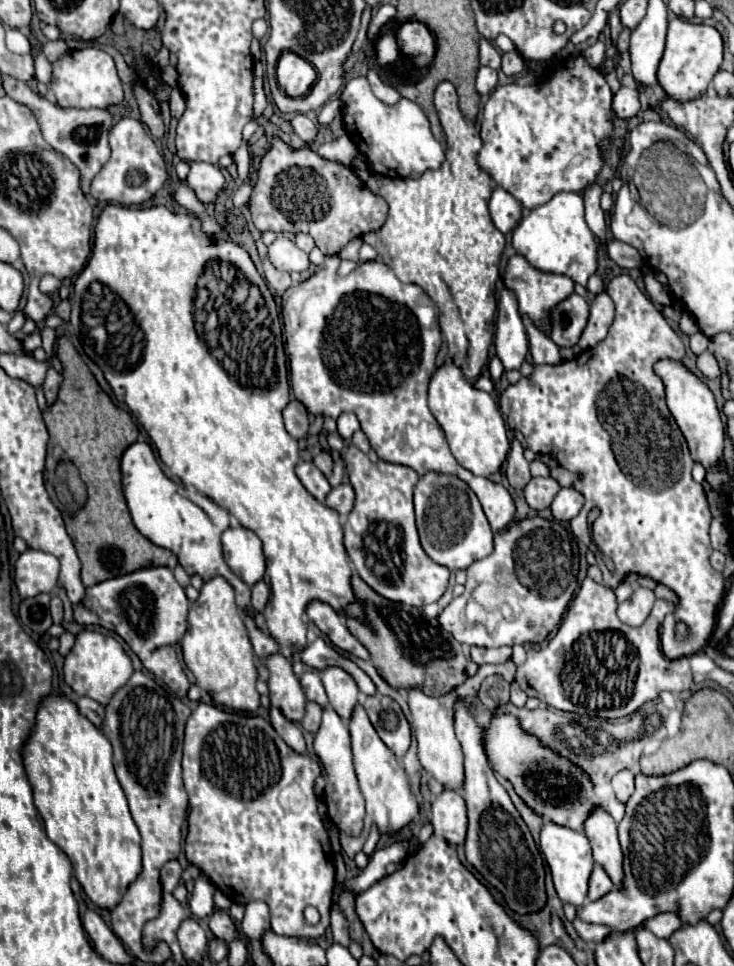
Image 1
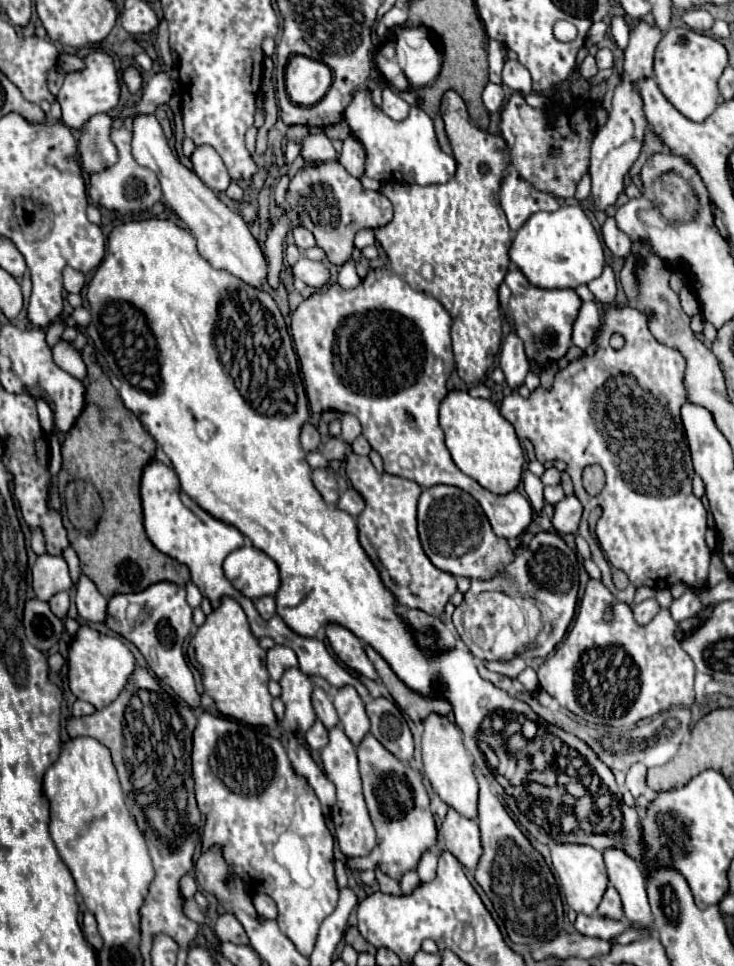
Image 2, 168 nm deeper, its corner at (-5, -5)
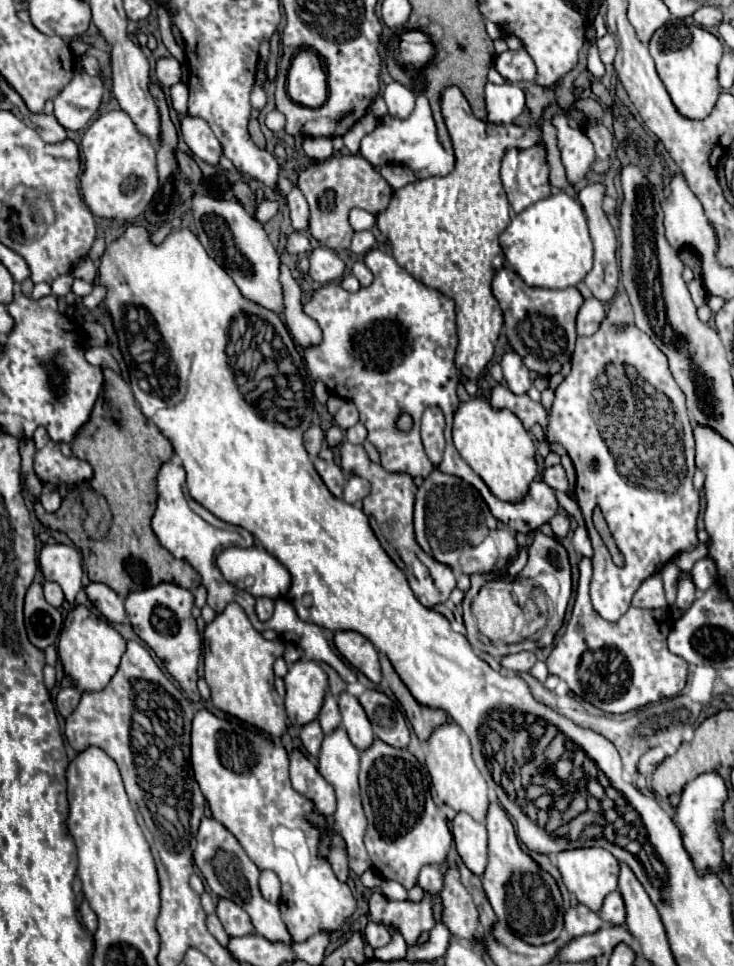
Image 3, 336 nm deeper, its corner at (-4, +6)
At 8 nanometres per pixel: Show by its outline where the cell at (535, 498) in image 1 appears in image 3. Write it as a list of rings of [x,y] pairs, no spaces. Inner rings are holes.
[[[554,465],[554,467],[548,467],[546,473],[544,473],[544,481],[554,487],[554,489],[560,489],[560,491],[566,493],[569,492],[569,483],[566,477],[566,472],[562,469],[562,465]]]

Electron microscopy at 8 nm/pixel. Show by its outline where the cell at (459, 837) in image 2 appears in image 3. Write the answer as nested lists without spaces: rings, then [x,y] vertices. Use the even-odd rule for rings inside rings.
[[[460,811],[452,821],[452,835],[462,861],[472,873],[482,875],[486,869],[486,825]]]

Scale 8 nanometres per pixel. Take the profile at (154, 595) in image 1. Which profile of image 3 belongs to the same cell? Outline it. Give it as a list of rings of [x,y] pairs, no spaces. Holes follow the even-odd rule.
[[[158,583],[146,591],[132,591],[124,599],[124,609],[128,623],[134,633],[156,653],[166,671],[180,683],[186,695],[192,701],[200,701],[200,693],[196,687],[198,661],[200,661],[200,635],[196,629],[196,619],[192,617],[194,595],[190,589],[184,589],[174,583]]]

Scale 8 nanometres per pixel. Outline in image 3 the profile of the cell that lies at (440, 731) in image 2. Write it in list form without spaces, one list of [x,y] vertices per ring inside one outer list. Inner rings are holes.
[[[444,723],[438,725],[432,735],[426,741],[426,767],[430,773],[430,779],[434,783],[434,789],[438,797],[450,805],[456,811],[470,813],[476,821],[484,821],[486,807],[488,807],[488,785],[474,765],[472,753],[470,753],[470,741],[466,733],[456,723]]]

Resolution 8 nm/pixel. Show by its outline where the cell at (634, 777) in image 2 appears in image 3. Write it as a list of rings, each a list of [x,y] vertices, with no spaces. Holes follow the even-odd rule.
[[[660,747],[648,749],[648,751],[640,757],[640,761],[638,761],[638,773],[644,775],[644,777],[650,777],[652,771],[656,769],[656,765],[658,765],[664,757],[666,757],[666,753],[664,753]]]

